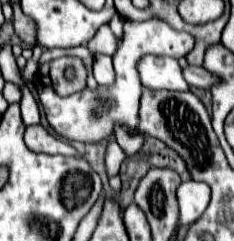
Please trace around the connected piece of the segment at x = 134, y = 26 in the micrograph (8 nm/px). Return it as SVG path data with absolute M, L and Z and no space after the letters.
M149 19L149 21L125 21L125 35L123 41L113 55L113 69L115 69L115 83L111 87L97 87L83 91L77 91L69 97L59 97L51 87L39 85L39 101L43 105L45 117L53 131L65 139L81 141L81 143L99 143L113 135L115 125L135 129L139 121L139 97L141 97L141 79L137 73L137 61L143 55L167 55L167 57L185 57L193 49L193 37L171 29L161 19Z

